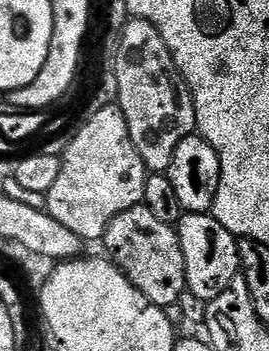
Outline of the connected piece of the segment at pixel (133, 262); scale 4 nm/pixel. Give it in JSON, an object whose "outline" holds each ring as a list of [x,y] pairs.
{"outline":[[[142,204],[127,208],[127,212],[119,212],[119,216],[115,216],[107,228],[103,245],[104,253],[125,273],[127,280],[131,280],[131,284],[135,284],[135,288],[139,288],[139,292],[151,300],[151,304],[162,308],[178,305],[181,294],[187,290],[183,248],[176,229],[158,220],[151,213],[151,208]]]}

